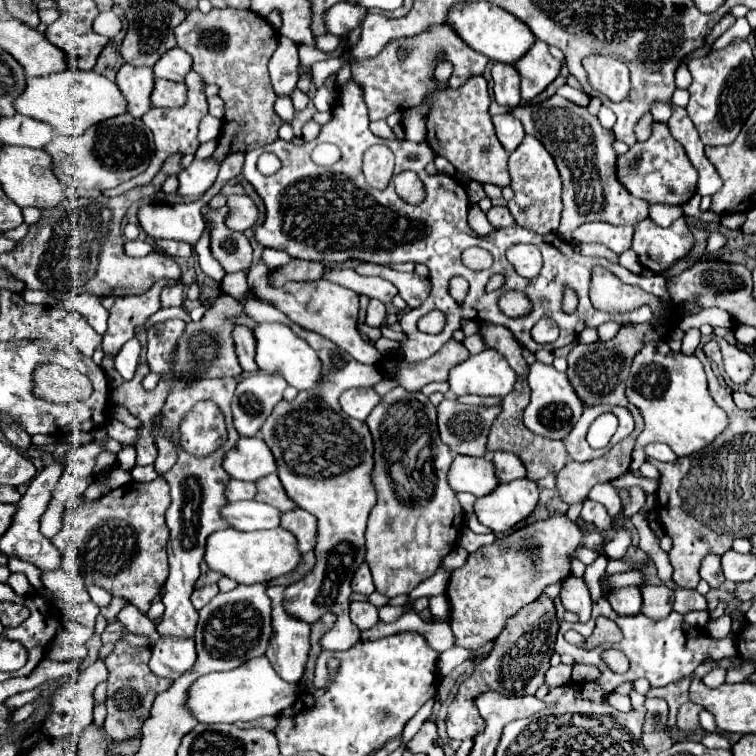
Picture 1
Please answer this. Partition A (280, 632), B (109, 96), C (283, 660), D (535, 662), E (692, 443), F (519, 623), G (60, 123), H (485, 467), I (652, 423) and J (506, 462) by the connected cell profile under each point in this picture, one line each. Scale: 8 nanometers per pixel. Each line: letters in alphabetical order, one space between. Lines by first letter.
A C
B G
D F
E I
H
J

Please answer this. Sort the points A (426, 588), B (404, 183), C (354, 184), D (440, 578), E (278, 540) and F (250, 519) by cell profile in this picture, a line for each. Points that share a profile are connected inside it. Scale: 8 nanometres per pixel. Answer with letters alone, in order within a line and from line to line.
A D
B
C
E
F

